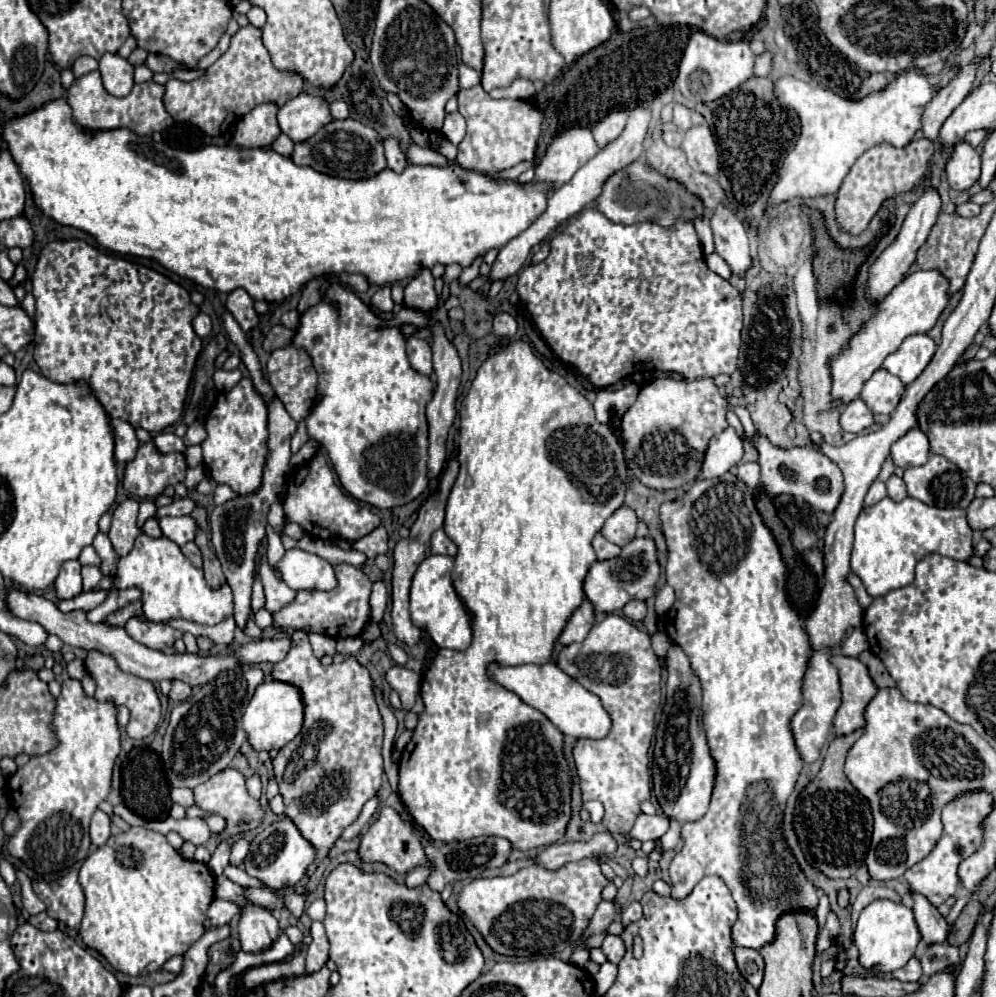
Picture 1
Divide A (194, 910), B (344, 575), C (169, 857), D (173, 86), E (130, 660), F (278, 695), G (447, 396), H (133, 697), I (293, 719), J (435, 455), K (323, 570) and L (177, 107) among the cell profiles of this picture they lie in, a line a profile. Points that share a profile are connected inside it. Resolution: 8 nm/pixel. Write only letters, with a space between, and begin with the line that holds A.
A C
B
D L
E
F I
G J
H
K

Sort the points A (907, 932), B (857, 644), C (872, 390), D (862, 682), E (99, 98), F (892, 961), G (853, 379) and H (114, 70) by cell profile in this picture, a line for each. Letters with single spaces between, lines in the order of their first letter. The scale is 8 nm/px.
A F
B
C
D
E
G
H

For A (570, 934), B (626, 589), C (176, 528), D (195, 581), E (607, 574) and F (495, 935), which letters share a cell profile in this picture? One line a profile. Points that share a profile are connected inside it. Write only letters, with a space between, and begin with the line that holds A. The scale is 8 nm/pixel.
A F
B E
C
D

